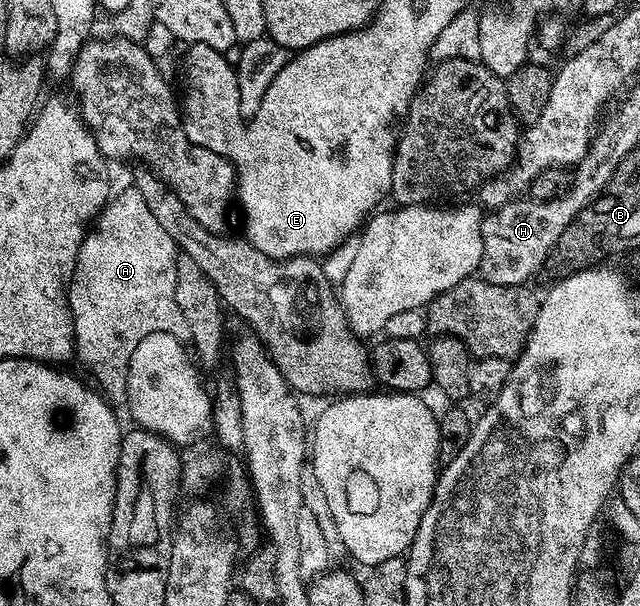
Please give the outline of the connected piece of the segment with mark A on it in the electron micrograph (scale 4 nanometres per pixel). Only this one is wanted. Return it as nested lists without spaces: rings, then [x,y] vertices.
[[[126,187],[121,194],[114,196],[101,210],[95,224],[86,232],[79,247],[73,277],[68,283],[69,310],[73,312],[73,336],[75,353],[85,360],[87,368],[93,372],[92,380],[99,386],[106,401],[114,407],[124,406],[127,402],[125,384],[125,362],[133,347],[131,333],[131,315],[135,315],[137,303],[143,305],[143,297],[149,293],[165,293],[173,285],[173,261],[179,256],[177,244],[163,231],[163,223],[155,220],[147,207],[143,195],[132,187]]]

